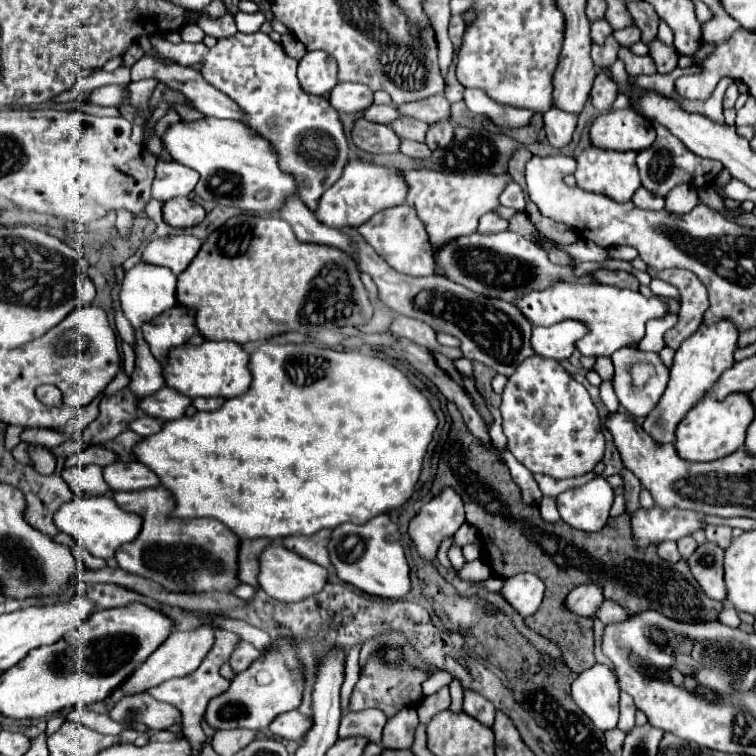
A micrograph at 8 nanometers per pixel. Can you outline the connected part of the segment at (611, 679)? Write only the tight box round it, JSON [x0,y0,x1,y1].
[572,664,618,730]

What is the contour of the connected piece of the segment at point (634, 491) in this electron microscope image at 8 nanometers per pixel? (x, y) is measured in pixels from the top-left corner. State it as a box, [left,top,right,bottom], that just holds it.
[620,468,642,516]

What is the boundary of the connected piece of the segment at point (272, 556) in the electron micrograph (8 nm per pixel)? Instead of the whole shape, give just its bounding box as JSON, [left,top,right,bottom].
[258,544,330,602]

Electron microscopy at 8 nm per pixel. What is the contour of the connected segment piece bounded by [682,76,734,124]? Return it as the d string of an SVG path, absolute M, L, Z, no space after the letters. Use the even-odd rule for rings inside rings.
M724 76L724 78L718 82L714 94L712 94L706 102L688 102L688 100L684 100L684 104L682 104L684 110L686 110L686 112L698 112L698 114L704 114L704 116L710 118L712 122L724 124L722 98L724 98L724 90L726 90L732 82L734 82L734 80L732 80L730 76Z

